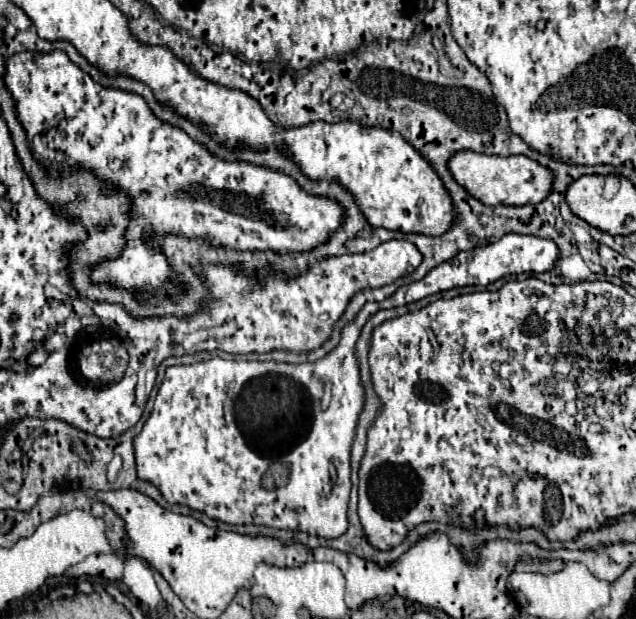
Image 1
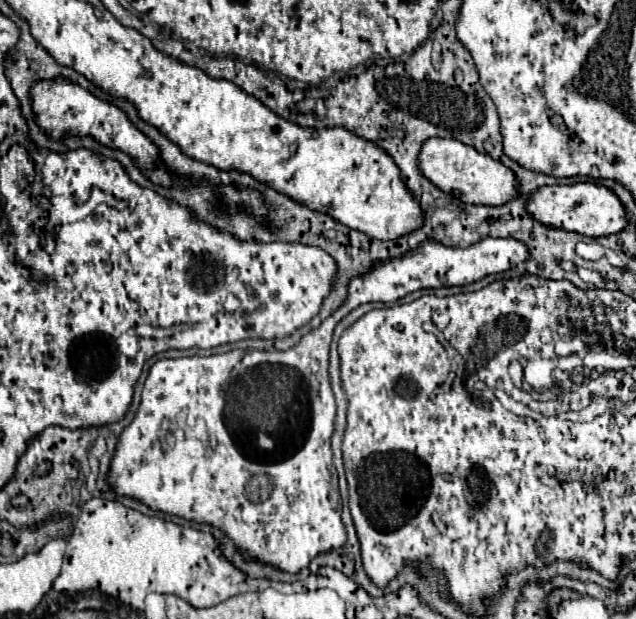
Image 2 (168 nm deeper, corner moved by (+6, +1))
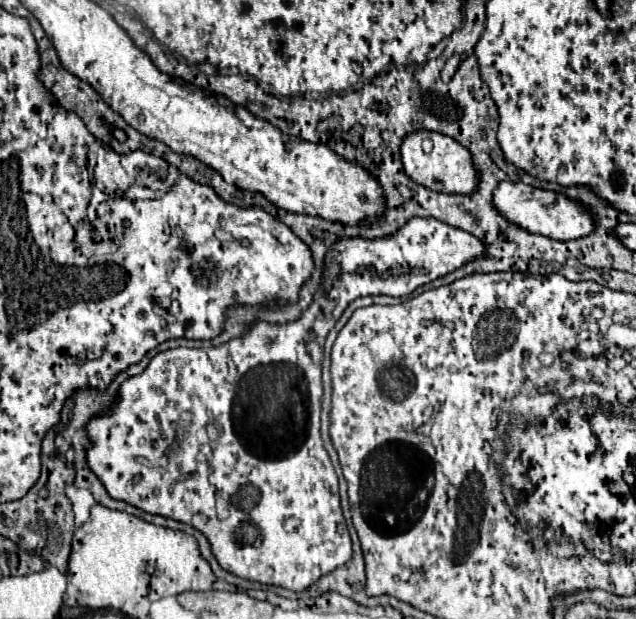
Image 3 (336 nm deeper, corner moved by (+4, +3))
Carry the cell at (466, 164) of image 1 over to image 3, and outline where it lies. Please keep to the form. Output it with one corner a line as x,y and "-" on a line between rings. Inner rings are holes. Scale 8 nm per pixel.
416,131
404,139
400,151
402,151
402,163
404,163
406,175
428,189
448,193
448,195
454,195
454,193
472,195
480,185
480,171
474,167
472,153
448,135
-
428,141
432,141
432,149
428,149

